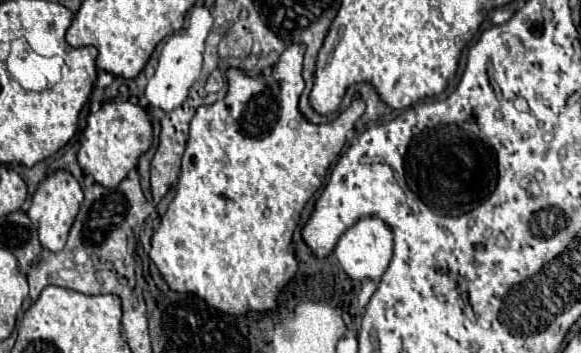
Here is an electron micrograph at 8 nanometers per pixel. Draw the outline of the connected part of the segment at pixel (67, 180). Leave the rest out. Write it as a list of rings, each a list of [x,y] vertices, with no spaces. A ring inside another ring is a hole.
[[[55,171],[51,173],[33,193],[31,197],[31,209],[27,211],[31,223],[37,227],[39,231],[39,241],[45,249],[57,253],[65,247],[65,241],[68,239],[69,229],[73,225],[73,219],[79,211],[79,205],[83,201],[83,191],[79,187],[79,183],[75,181],[75,177],[69,171]]]

